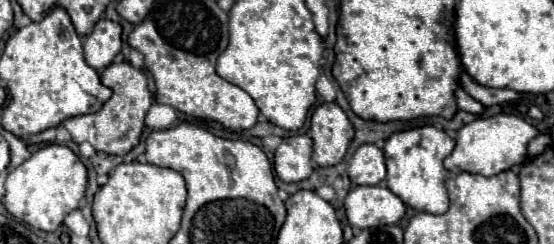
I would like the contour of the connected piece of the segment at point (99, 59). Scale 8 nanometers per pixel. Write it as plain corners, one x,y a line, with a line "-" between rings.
100,19
94,25
94,31
86,37
84,57
90,67
102,71
108,67
122,47
122,27
110,19

